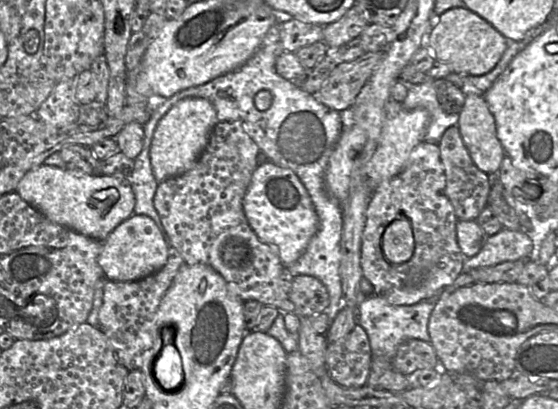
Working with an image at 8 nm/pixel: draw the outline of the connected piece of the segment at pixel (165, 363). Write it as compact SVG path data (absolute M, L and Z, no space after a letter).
M171 344L162 348L154 361L155 379L164 389L176 389L183 382L183 369L180 354Z

